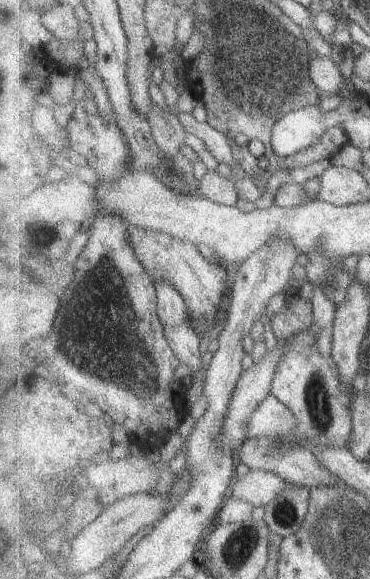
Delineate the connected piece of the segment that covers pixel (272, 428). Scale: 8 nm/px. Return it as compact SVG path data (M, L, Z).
M274 393L270 394L258 412L248 422L248 436L283 437L294 434L298 428L298 416Z

